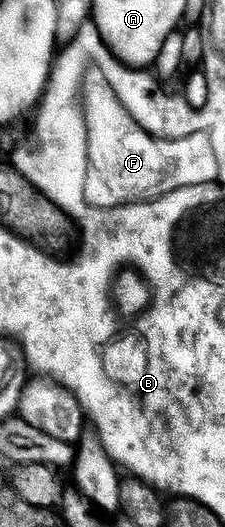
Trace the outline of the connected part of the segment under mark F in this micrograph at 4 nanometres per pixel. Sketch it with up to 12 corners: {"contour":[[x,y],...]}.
{"contour":[[99,63],[82,77],[85,201],[150,196],[169,155],[130,117]]}

